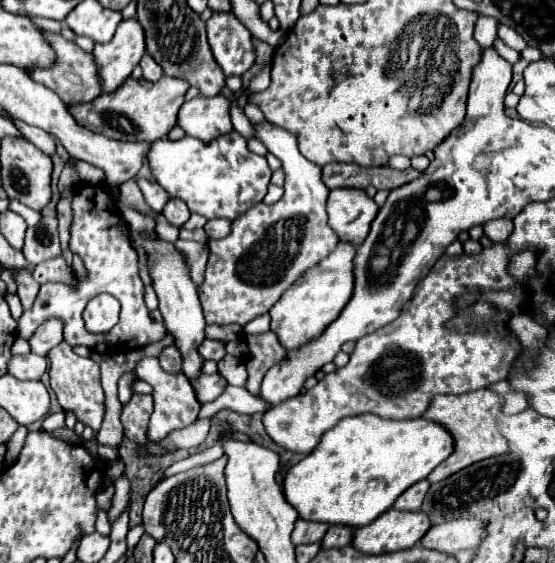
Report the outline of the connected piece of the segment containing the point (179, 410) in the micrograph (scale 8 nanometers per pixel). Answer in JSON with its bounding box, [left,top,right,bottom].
[134,356,200,442]

